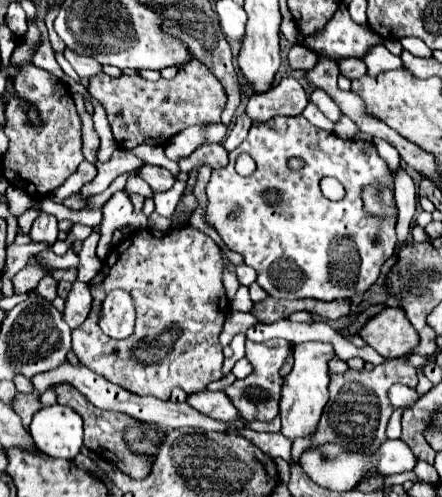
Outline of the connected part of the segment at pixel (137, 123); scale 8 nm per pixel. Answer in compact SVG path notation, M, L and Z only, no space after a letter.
M194 58L194 64L186 64L186 68L178 68L176 78L148 82L138 74L132 76L106 76L96 74L90 78L90 94L98 100L108 116L114 140L126 150L132 150L140 144L166 144L180 130L188 128L188 124L206 124L218 122L220 114L226 106L226 92L218 78Z

